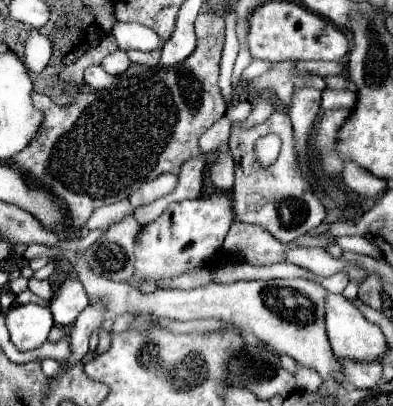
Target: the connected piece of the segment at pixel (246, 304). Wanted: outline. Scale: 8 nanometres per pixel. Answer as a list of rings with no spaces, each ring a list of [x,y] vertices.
[[[76,250],[76,272],[78,272],[78,280],[82,282],[82,286],[84,286],[84,290],[86,290],[86,294],[88,294],[88,298],[90,298],[90,302],[94,302],[94,300],[104,300],[104,308],[108,310],[108,312],[114,312],[114,314],[148,314],[148,316],[156,316],[156,318],[170,318],[170,320],[194,320],[194,318],[218,318],[218,320],[224,320],[224,322],[228,322],[228,324],[232,324],[232,326],[238,326],[238,328],[250,328],[252,332],[254,332],[254,336],[258,338],[258,340],[262,340],[264,344],[268,344],[268,346],[272,346],[276,352],[280,352],[280,354],[288,354],[288,356],[292,356],[298,364],[302,364],[302,366],[308,366],[308,368],[314,368],[324,380],[328,380],[328,378],[334,378],[336,376],[336,380],[338,382],[342,382],[340,378],[338,378],[338,368],[340,368],[340,364],[338,364],[338,360],[334,358],[334,354],[332,354],[332,350],[330,350],[330,344],[328,344],[328,336],[326,336],[326,332],[324,332],[324,296],[326,296],[326,290],[320,286],[320,282],[316,282],[316,280],[306,280],[306,278],[290,278],[290,280],[278,280],[278,282],[274,282],[274,286],[280,286],[280,292],[282,292],[282,288],[286,288],[286,292],[290,292],[290,296],[286,296],[286,300],[256,300],[256,280],[252,280],[252,282],[232,282],[232,284],[216,284],[216,282],[212,282],[212,284],[206,284],[206,286],[198,286],[198,288],[192,288],[192,290],[156,290],[156,292],[152,292],[152,294],[142,294],[138,288],[134,288],[134,286],[130,286],[130,284],[126,284],[126,282],[112,282],[112,280],[108,280],[108,278],[102,278],[100,274],[94,274],[88,266],[86,266],[86,258],[84,258],[84,250]]]

